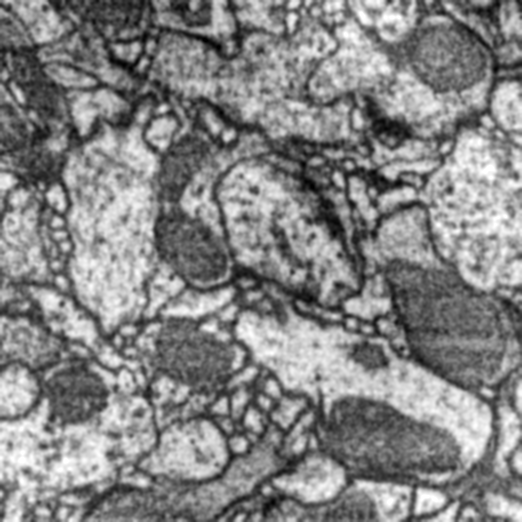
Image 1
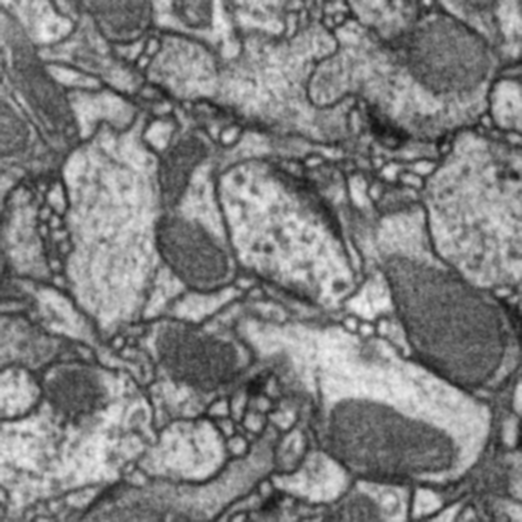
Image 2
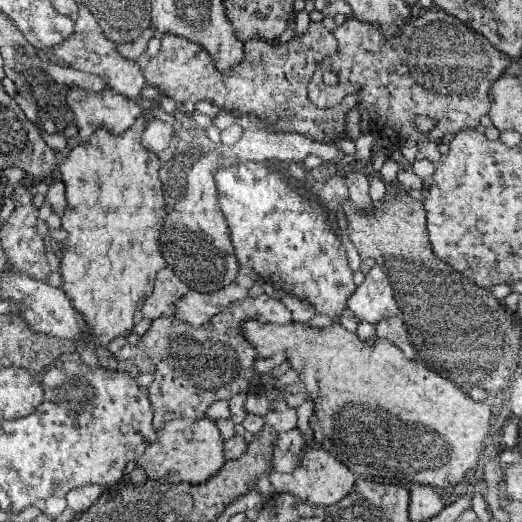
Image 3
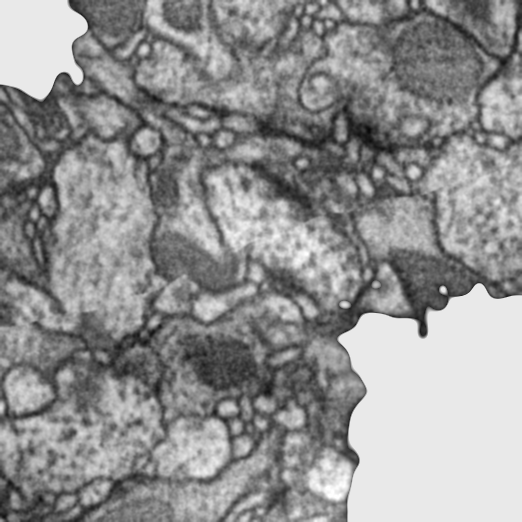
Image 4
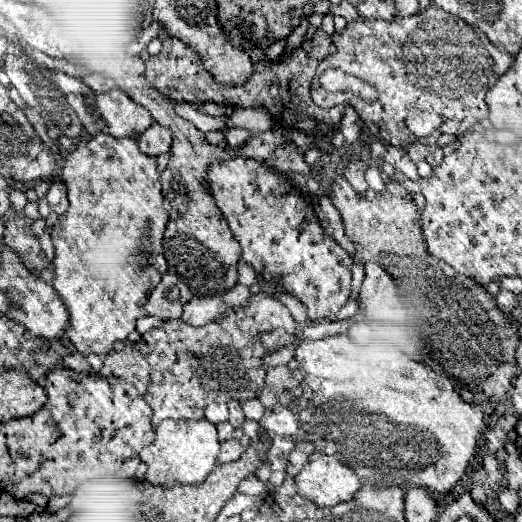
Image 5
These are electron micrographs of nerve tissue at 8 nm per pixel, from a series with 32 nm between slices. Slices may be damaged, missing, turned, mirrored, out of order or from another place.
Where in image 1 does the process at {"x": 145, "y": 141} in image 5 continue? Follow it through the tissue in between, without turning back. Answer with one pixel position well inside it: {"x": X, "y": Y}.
{"x": 160, "y": 130}

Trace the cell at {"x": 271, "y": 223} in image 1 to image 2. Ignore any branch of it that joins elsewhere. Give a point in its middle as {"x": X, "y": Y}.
{"x": 276, "y": 226}

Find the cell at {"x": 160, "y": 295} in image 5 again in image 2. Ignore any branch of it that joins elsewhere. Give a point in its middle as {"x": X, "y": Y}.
{"x": 167, "y": 286}

